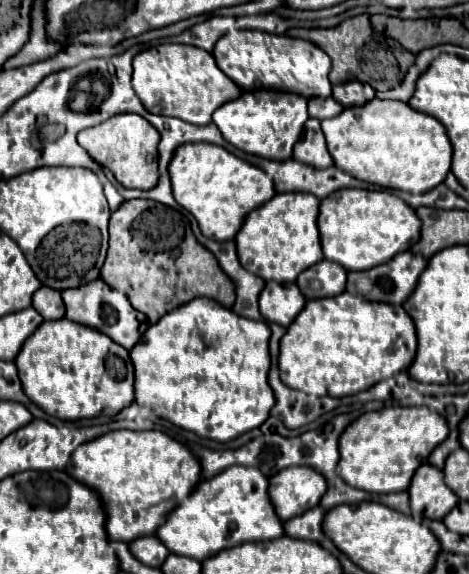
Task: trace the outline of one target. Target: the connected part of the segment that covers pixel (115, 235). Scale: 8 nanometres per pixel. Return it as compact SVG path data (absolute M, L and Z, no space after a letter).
M151 199L123 201L119 209L111 213L109 253L105 265L101 267L101 277L103 281L107 281L107 285L123 291L129 297L131 305L141 311L149 319L149 323L159 321L171 309L177 309L197 297L219 301L223 307L233 307L235 303L235 283L219 267L215 255L197 241L187 215Z

